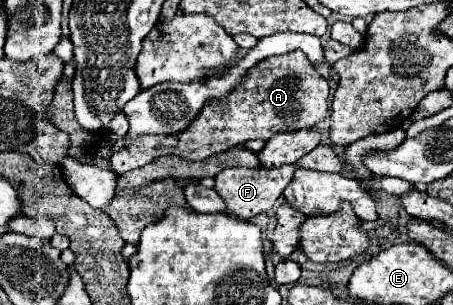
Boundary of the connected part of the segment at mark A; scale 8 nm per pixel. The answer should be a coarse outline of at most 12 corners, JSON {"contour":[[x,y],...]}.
{"contour":[[302,51],[248,69],[180,137],[132,139],[122,175],[160,155],[202,161],[328,119],[328,81]]}

